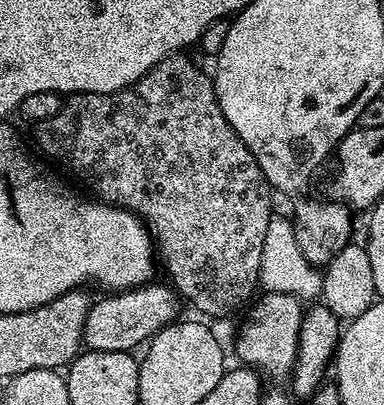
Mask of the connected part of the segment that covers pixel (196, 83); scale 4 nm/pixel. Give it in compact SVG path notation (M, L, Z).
M177 53L169 55L154 69L150 69L137 81L131 83L129 87L124 87L115 95L90 95L81 93L65 98L60 105L60 112L54 117L50 117L45 123L35 124L36 143L52 159L57 159L64 167L69 167L76 175L81 175L84 179L92 182L92 191L97 200L111 203L113 207L123 207L126 211L131 211L141 216L154 240L155 254L164 262L164 267L168 270L171 286L175 288L181 296L184 295L200 311L205 311L208 315L228 315L232 307L240 307L248 298L255 296L260 282L260 266L262 265L262 241L266 241L266 229L270 221L274 218L272 211L272 198L274 192L269 187L258 161L246 149L242 137L234 133L230 121L220 108L220 102L216 100L216 85L211 74L208 75L196 63L191 63L187 59L187 54Z

